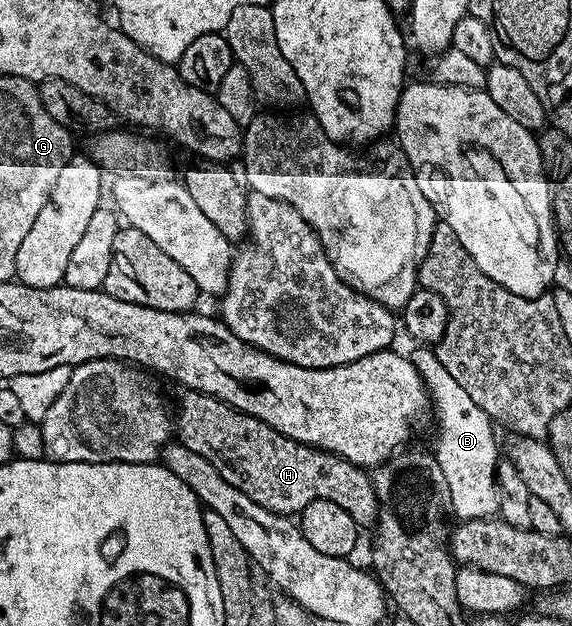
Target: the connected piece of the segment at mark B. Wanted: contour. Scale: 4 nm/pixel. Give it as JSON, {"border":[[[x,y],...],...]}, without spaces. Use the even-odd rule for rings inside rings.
{"border":[[[419,348],[413,354],[417,372],[427,386],[433,414],[439,417],[439,444],[433,448],[445,480],[449,480],[451,508],[459,520],[469,518],[490,518],[499,512],[499,485],[495,470],[501,461],[501,450],[495,447],[493,420],[477,403],[465,393],[465,388],[449,376],[449,372],[438,360],[434,349]],[[492,426],[492,427],[491,427]],[[500,454],[500,455],[499,455]]]}

